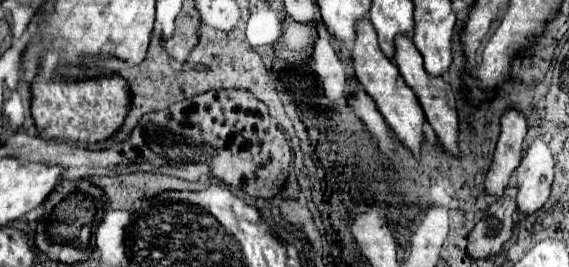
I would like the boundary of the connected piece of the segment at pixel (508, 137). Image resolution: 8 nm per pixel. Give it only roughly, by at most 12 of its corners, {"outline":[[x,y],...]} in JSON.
{"outline":[[510,106],[502,130],[486,190],[500,196],[522,160],[528,124]]}

